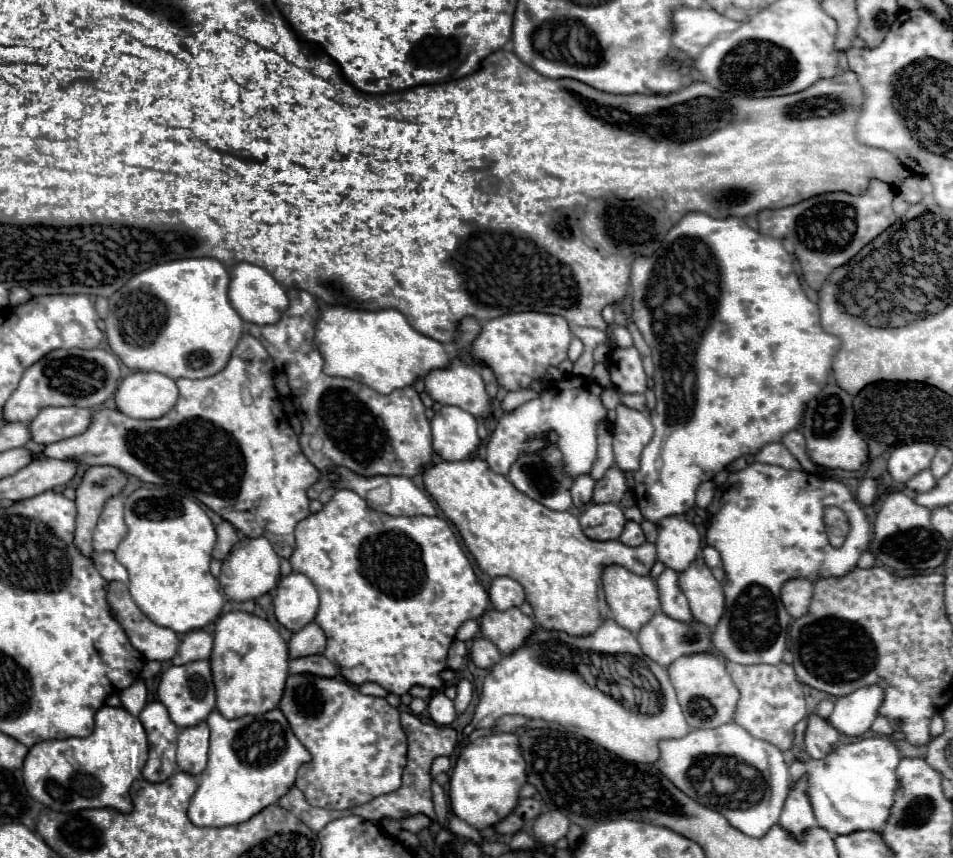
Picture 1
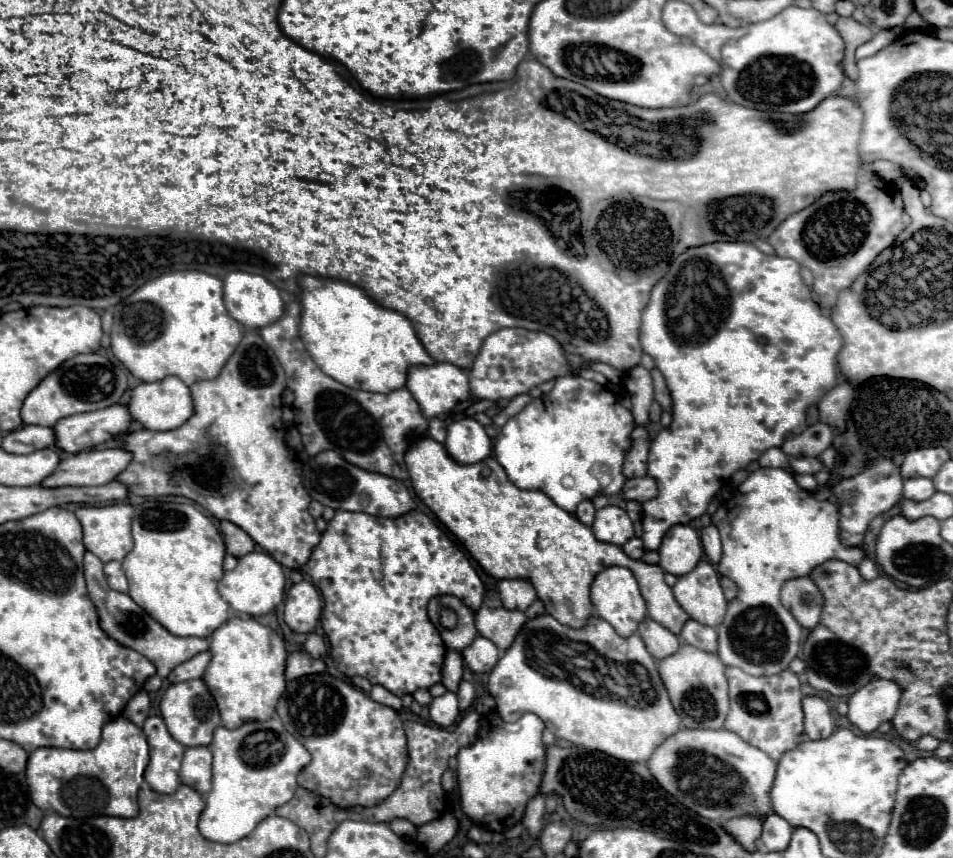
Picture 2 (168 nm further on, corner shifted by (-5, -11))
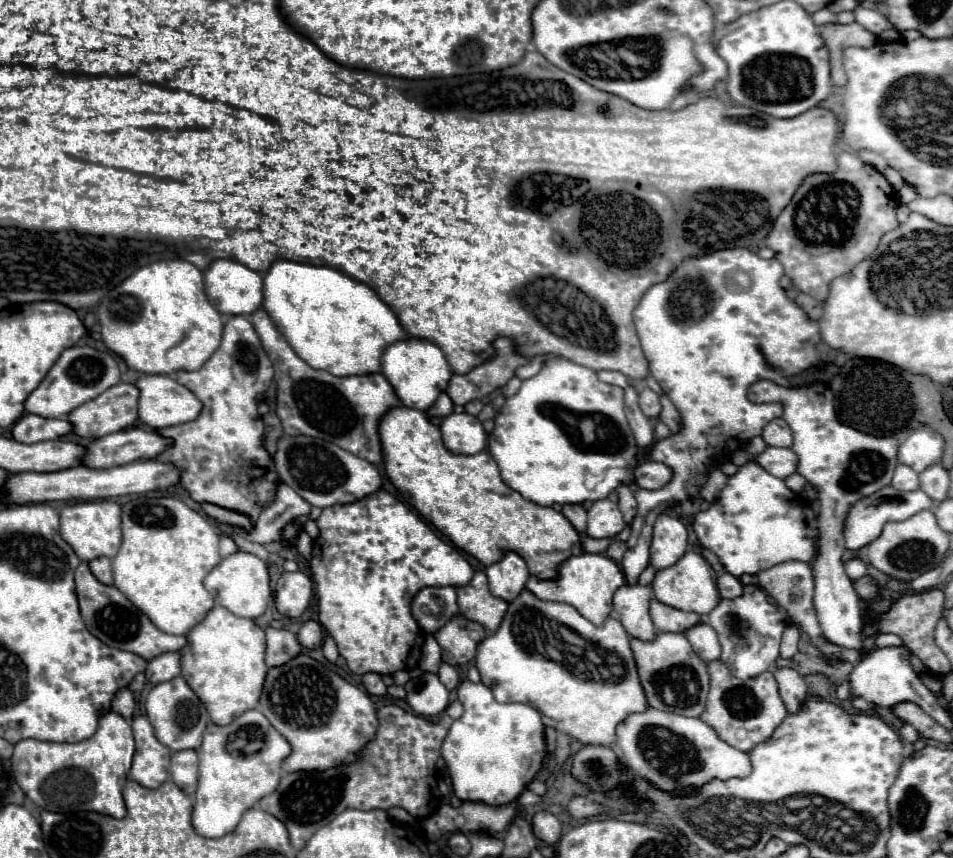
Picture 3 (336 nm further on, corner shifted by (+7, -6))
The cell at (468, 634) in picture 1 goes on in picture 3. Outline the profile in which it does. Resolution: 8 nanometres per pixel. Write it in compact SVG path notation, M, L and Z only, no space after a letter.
M425 587L415 595L411 611L425 633L435 633L457 613L457 593L453 587Z

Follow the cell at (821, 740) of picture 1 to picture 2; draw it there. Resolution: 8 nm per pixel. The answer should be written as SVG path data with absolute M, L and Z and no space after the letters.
M817 696L803 698L805 712L805 734L807 738L829 738L835 730L835 716L825 700Z

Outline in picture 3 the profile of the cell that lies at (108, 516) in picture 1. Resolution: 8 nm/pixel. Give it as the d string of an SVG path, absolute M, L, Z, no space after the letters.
M85 501L61 509L61 537L75 549L81 561L95 557L115 557L121 545L121 507L113 501Z

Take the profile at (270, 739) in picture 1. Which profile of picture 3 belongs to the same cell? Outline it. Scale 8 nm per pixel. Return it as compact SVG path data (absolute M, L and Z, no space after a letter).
M249 709L225 727L209 723L195 753L197 789L192 795L193 827L203 837L223 837L237 827L247 809L277 789L281 761L291 753L291 745L261 711Z

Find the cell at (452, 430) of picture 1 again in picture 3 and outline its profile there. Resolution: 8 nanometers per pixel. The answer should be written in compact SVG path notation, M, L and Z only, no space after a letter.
M451 413L441 421L443 443L451 453L473 455L487 447L487 433L481 421L469 413Z

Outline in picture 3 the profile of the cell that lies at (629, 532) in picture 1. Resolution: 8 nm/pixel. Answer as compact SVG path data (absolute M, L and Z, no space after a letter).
M615 539L615 541L611 541L611 545L607 547L607 551L605 551L605 553L607 553L607 557L611 557L613 561L617 561L617 563L619 563L619 561L623 559L625 549L627 549L625 541L617 541L617 539Z

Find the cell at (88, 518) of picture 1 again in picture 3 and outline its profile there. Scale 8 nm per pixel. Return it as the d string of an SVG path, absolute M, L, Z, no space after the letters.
M83 561L75 571L75 583L77 583L77 597L79 597L79 609L81 617L89 629L91 635L95 635L99 641L113 649L123 649L129 653L135 653L143 659L153 659L161 653L169 651L181 651L187 643L185 637L169 635L157 629L147 615L143 615L123 593L119 593L117 587L109 587L99 583L93 573L89 571L89 565Z

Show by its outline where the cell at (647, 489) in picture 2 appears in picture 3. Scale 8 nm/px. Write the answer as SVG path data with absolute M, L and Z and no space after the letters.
M645 461L635 469L635 481L641 489L661 489L673 477L671 467L659 461Z

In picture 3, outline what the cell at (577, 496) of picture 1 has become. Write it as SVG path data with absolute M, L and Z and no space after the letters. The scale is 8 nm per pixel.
M563 505L563 515L569 519L569 523L575 527L577 533L585 535L587 529L587 513L581 505Z

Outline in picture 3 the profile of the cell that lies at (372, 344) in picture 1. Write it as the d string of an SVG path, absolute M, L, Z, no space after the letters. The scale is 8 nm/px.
M285 259L275 261L263 279L263 309L269 313L271 321L289 341L293 351L307 365L311 365L313 369L329 371L339 377L379 373L381 371L379 357L383 355L383 349L391 345L391 341L401 341L403 337L407 337L395 313L377 297L377 293L371 287L347 277L345 273L333 267L323 265L319 267Z

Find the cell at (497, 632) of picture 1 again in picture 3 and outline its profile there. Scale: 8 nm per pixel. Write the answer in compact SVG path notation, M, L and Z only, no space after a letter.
M475 571L473 579L465 587L457 587L457 605L459 611L471 619L481 623L487 631L495 631L507 611L507 601L491 595L487 587L487 577L483 571Z

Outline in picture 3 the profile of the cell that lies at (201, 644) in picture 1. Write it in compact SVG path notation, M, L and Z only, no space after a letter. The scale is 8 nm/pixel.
M163 653L155 659L151 659L149 665L147 665L147 671L145 671L147 681L153 683L153 685L169 681L177 675L181 675L181 657L179 657L179 653Z

